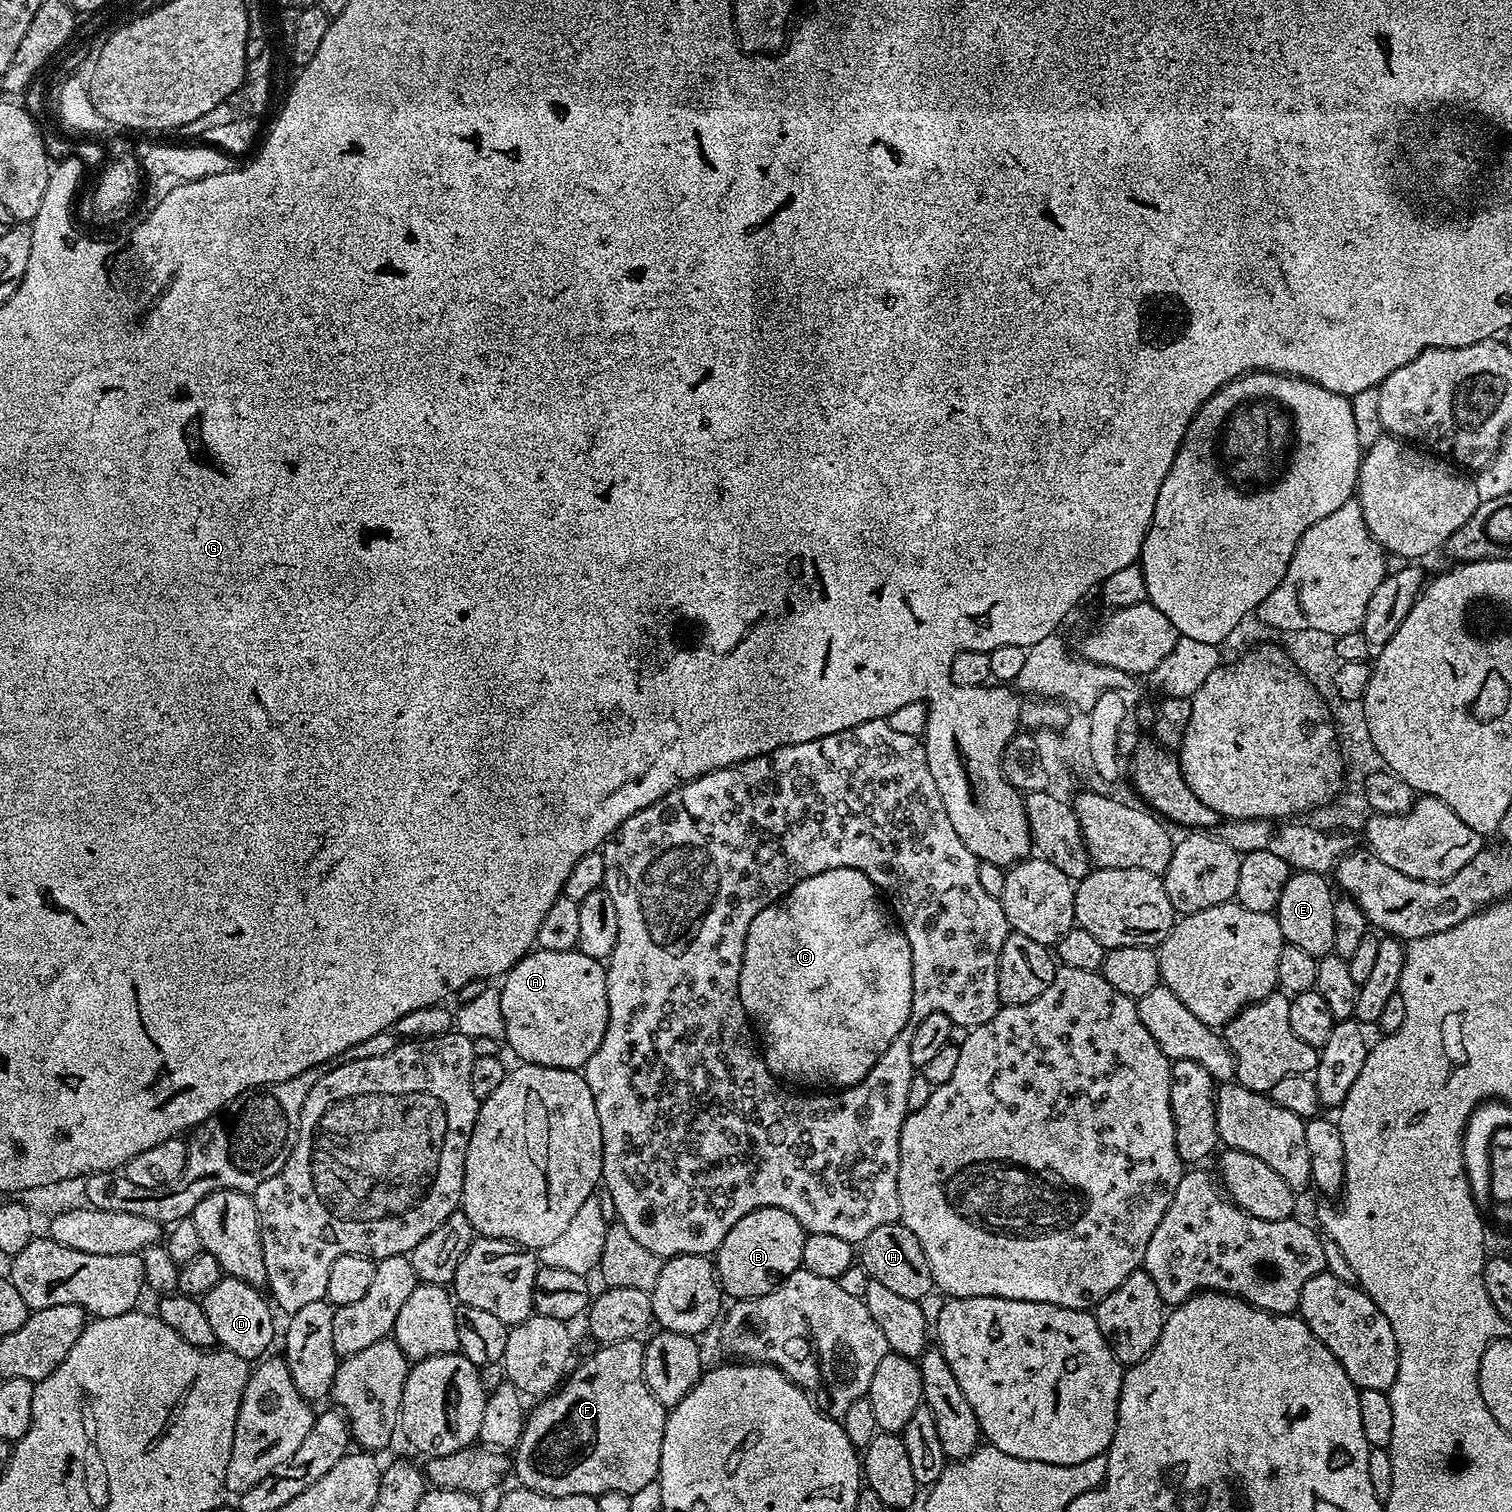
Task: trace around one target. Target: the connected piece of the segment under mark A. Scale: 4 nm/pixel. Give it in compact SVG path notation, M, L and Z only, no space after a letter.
M533 950L529 952L528 955L522 957L518 963L506 973L502 983L499 985L500 1001L502 1002L502 1018L506 1022L504 1040L506 1041L507 1047L508 1044L512 1047L513 1054L517 1056L515 1059L526 1064L537 1064L538 1066L546 1066L547 1068L583 1069L585 1062L594 1054L594 1050L598 1050L598 1046L602 1046L602 1038L608 1029L608 995L606 994L607 977L608 973L605 965L601 963L601 961L590 958L578 950L570 952L567 952L566 950Z

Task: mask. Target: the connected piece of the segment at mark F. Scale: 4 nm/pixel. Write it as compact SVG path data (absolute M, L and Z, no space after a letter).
M639 1339L623 1340L613 1344L605 1344L595 1349L593 1356L588 1356L580 1365L577 1363L571 1369L570 1375L561 1383L559 1389L550 1396L545 1396L539 1401L536 1409L527 1413L524 1421L524 1429L520 1435L520 1441L514 1449L514 1476L523 1487L541 1492L547 1496L601 1496L607 1492L627 1492L637 1494L643 1488L648 1488L657 1483L660 1475L660 1459L662 1458L662 1438L666 1434L666 1422L669 1409L665 1408L650 1390L644 1381L644 1344Z

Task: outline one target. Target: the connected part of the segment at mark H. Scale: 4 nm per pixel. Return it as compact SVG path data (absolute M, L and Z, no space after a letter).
M902 1223L878 1226L878 1230L870 1230L864 1240L858 1244L858 1262L866 1270L869 1280L882 1282L893 1294L901 1298L923 1301L928 1291L933 1291L930 1262L926 1262L926 1254L922 1254L922 1246L918 1246L918 1238L910 1234L910 1230Z

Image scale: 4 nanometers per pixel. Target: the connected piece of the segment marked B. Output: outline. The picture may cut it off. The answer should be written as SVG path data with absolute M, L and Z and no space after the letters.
M755 1208L746 1218L738 1218L714 1253L721 1289L736 1300L751 1300L753 1296L766 1294L801 1267L805 1235L798 1218L781 1208Z

